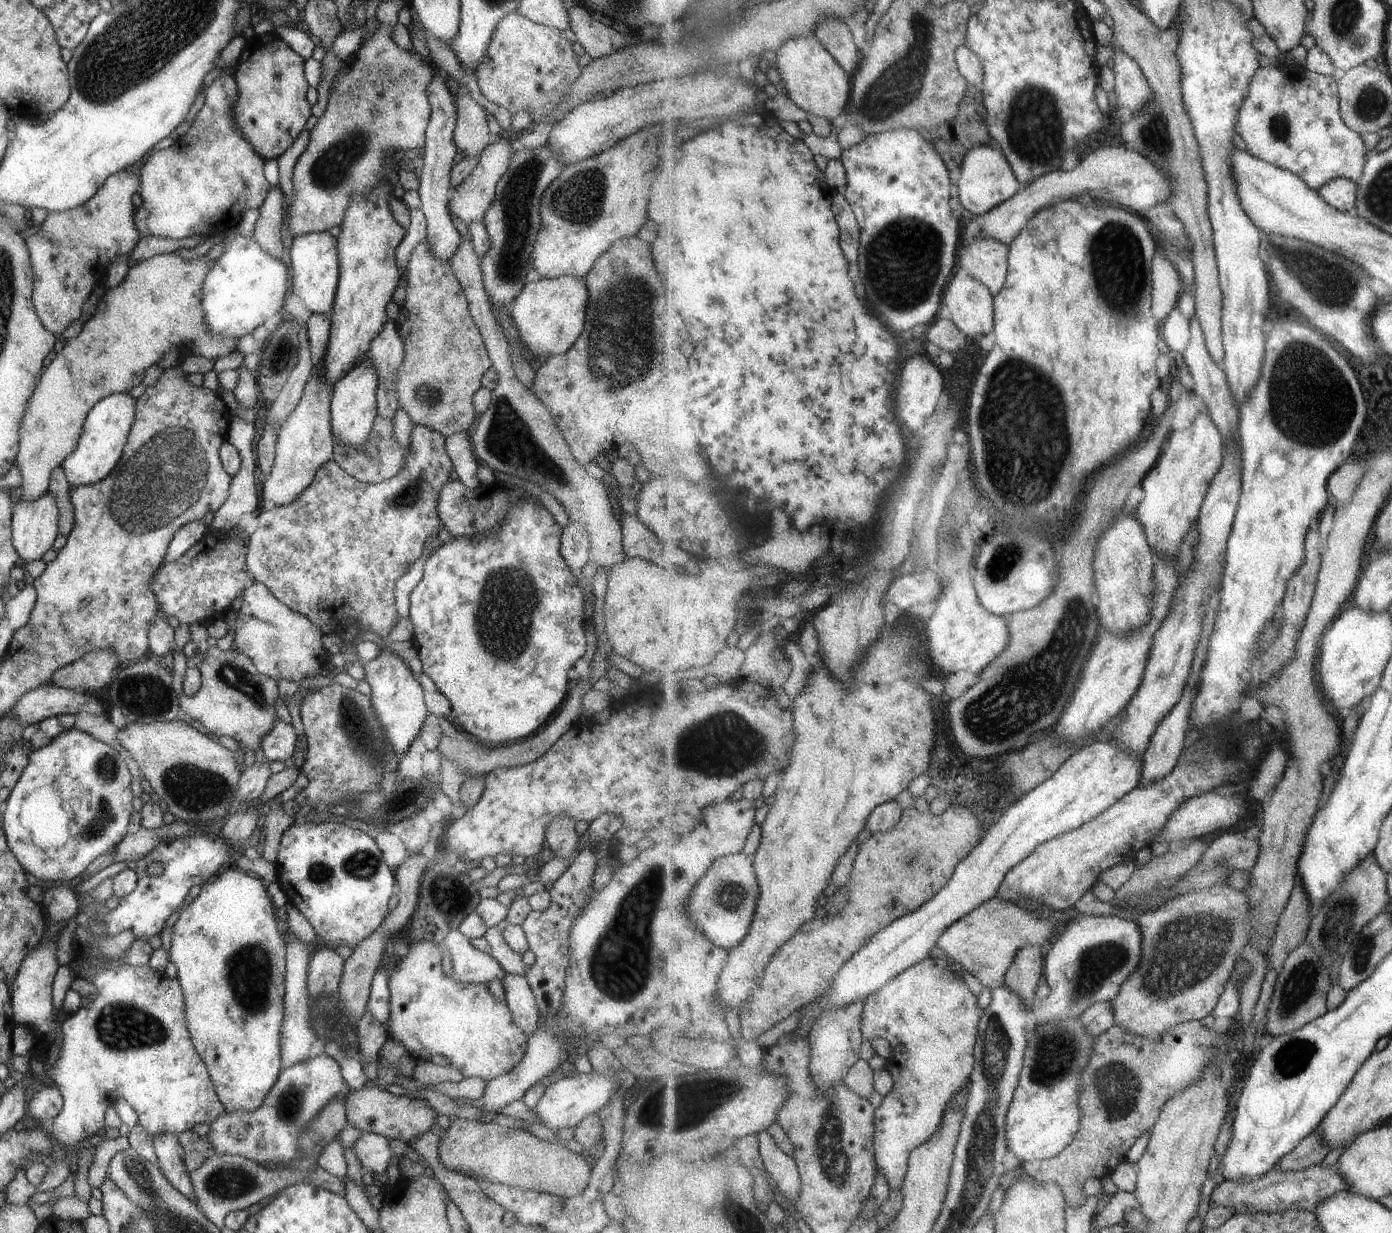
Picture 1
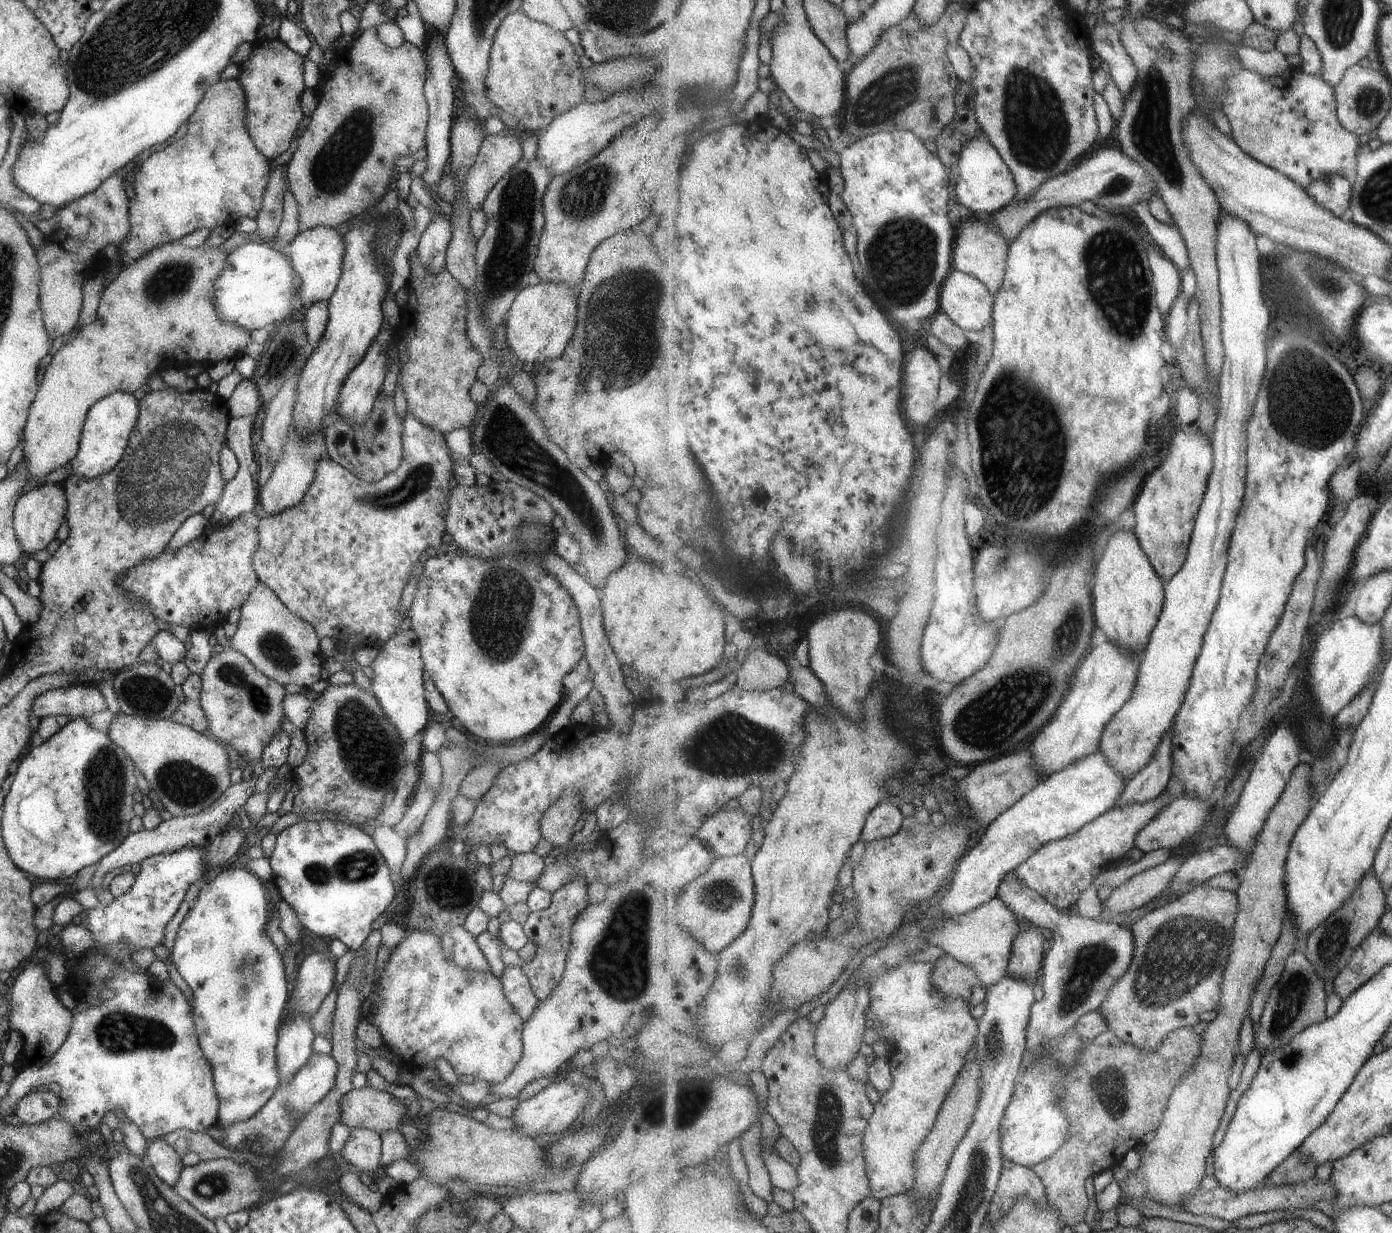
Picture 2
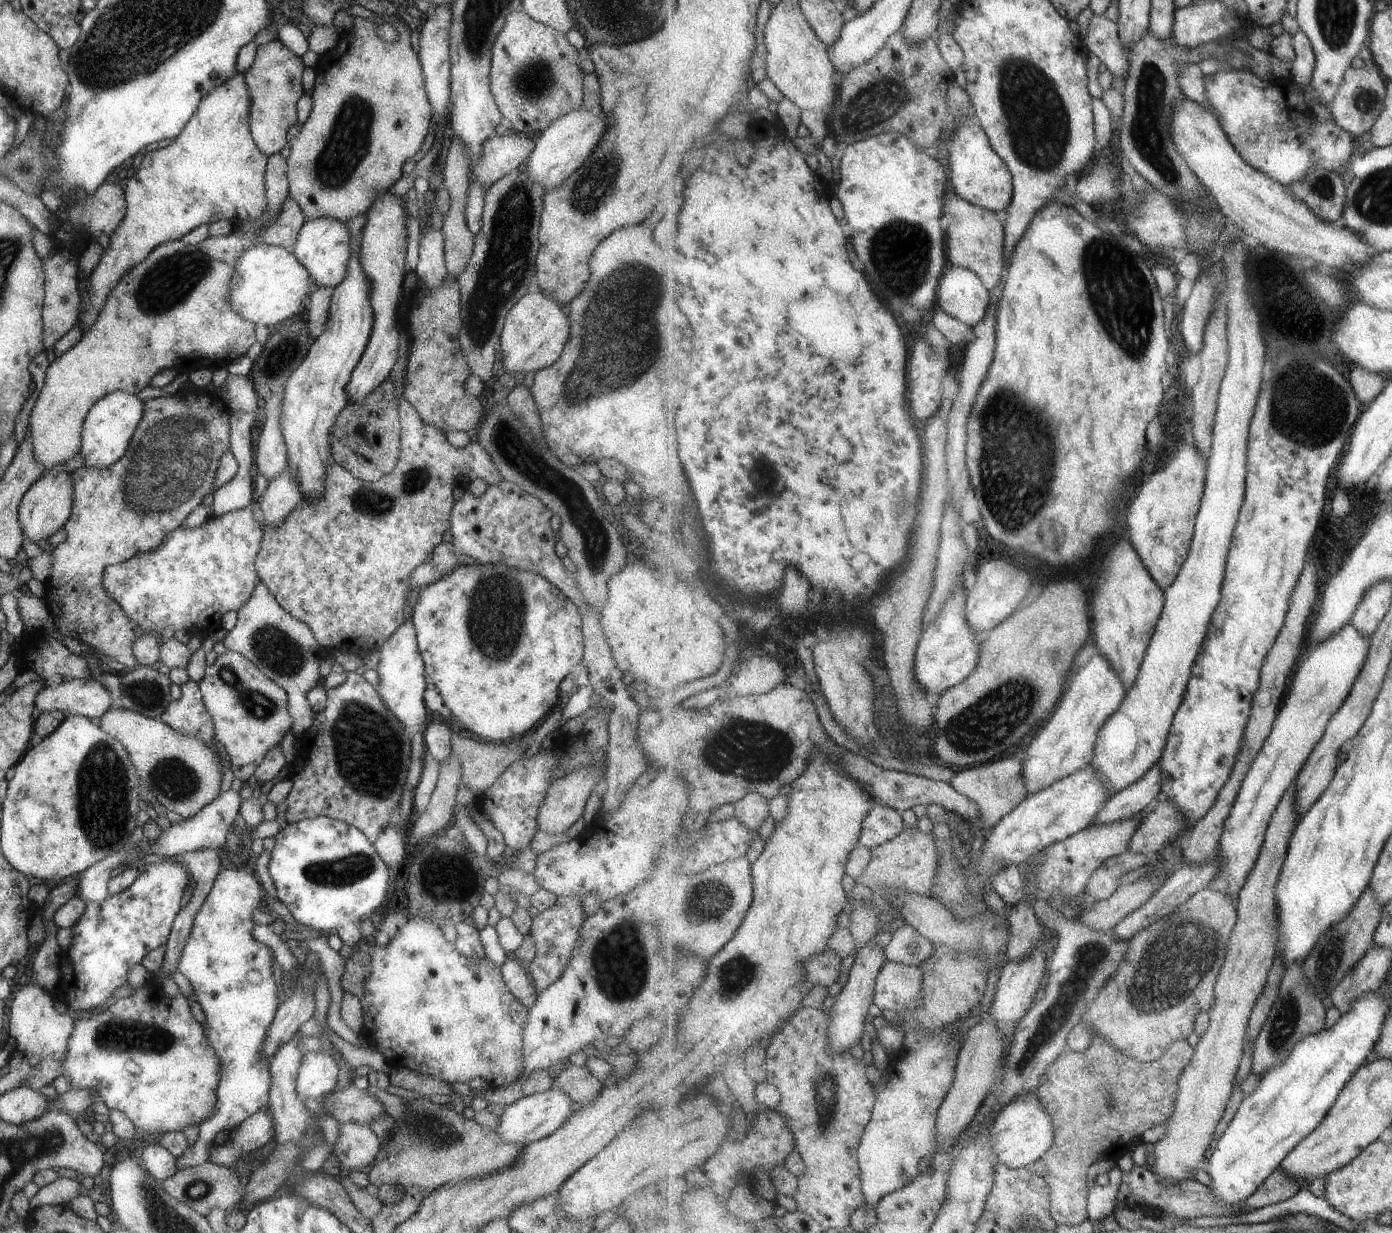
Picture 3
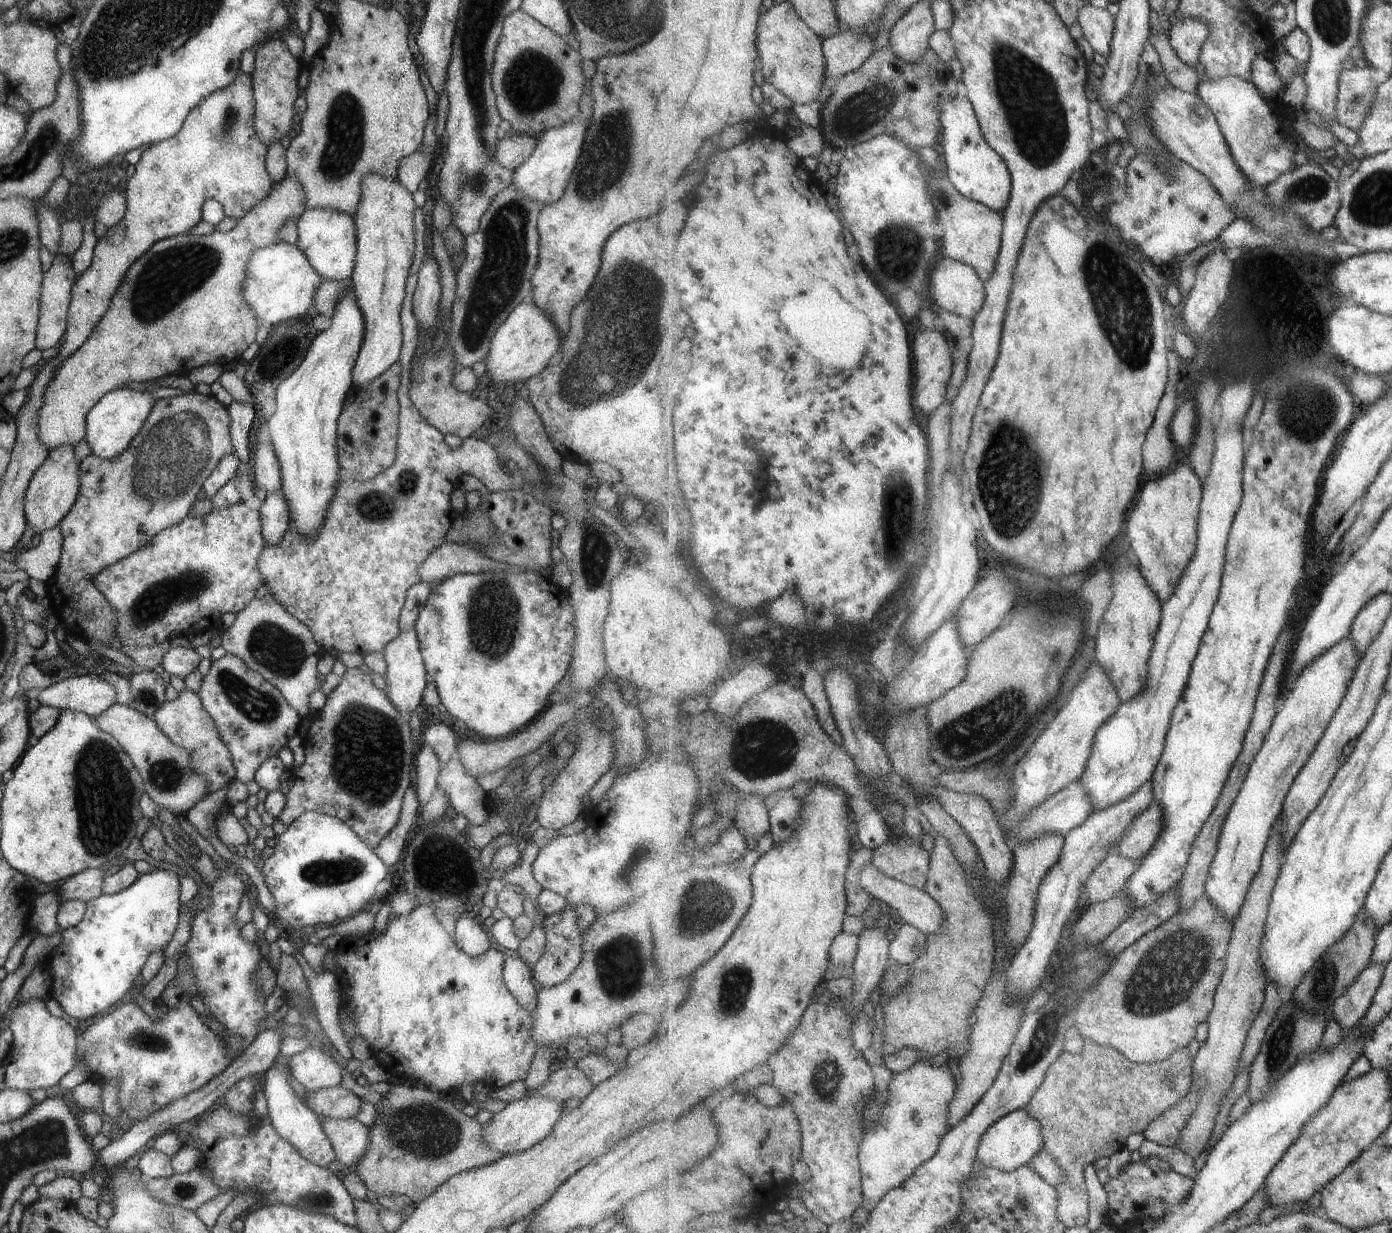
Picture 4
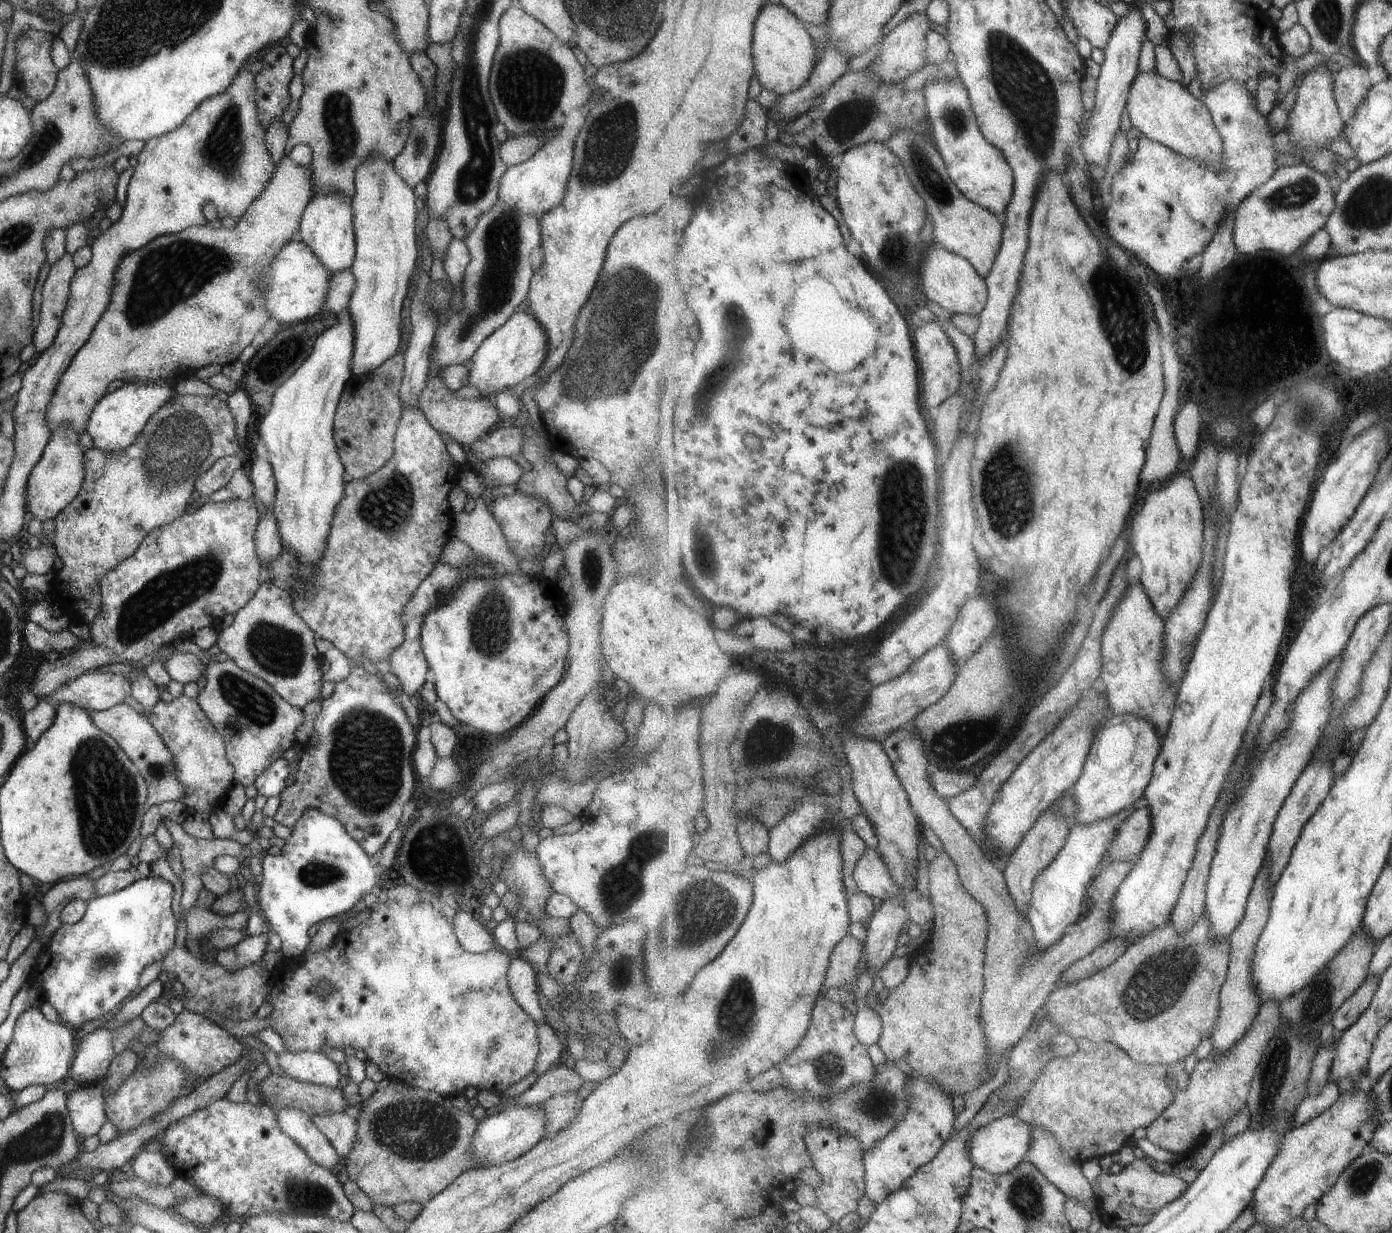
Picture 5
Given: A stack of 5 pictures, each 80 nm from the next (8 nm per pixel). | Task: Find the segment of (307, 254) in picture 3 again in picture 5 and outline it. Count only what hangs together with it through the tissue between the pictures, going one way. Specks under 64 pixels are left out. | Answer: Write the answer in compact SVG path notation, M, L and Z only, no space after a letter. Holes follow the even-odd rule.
M341 191L317 193L305 205L299 219L296 238L303 241L328 270L328 273L348 268L355 252L354 228L352 227L351 199Z

